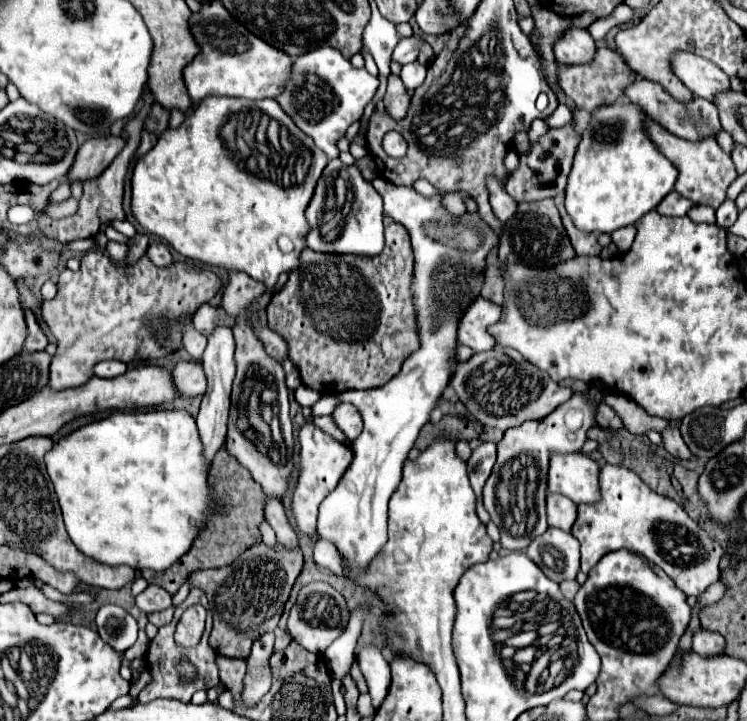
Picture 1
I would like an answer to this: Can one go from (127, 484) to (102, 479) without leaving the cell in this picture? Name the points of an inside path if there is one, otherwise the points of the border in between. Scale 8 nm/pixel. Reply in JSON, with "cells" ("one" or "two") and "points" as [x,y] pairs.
{"cells":"one","points":[[113,498]]}

